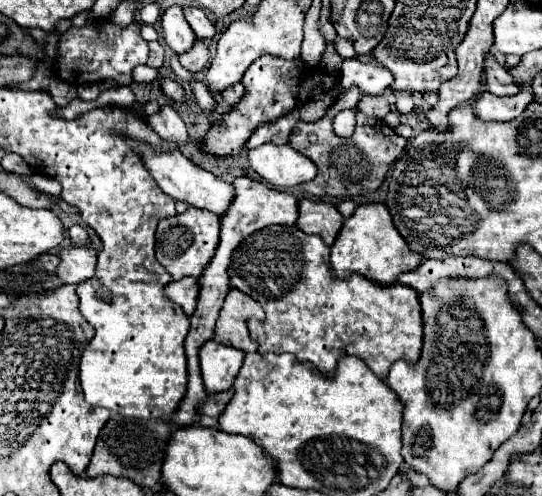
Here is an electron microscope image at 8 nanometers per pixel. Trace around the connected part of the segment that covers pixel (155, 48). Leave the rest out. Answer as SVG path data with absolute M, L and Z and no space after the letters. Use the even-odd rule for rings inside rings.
M153 41L153 43L149 43L149 49L151 49L151 55L149 55L147 65L149 65L149 67L155 67L155 69L163 67L163 61L165 61L165 51L163 51L161 43Z

